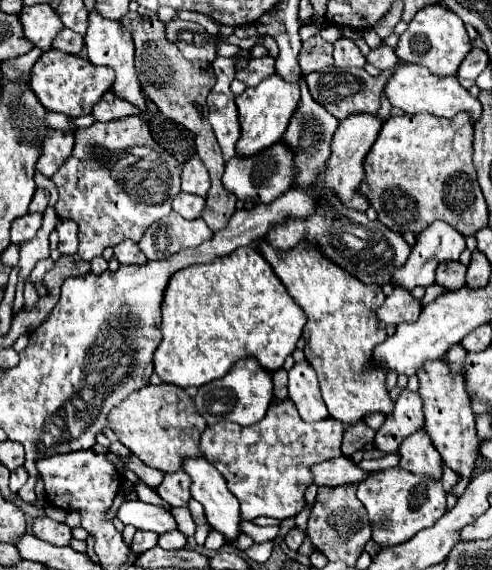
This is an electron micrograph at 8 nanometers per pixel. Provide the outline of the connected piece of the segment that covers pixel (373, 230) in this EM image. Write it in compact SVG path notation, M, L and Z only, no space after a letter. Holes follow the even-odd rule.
M323 195L317 207L317 213L313 217L305 221L303 219L287 221L283 227L273 227L273 231L269 231L265 239L273 243L273 247L279 247L279 249L291 249L301 239L317 241L319 245L323 245L323 253L329 259L345 267L345 271L355 275L365 285L391 283L393 273L405 265L411 253L409 243L399 233L381 225L381 221L369 221L365 213L357 213L357 211L343 207L339 199L335 199L335 195ZM349 235L359 235L363 239L355 239L357 243L347 243Z

